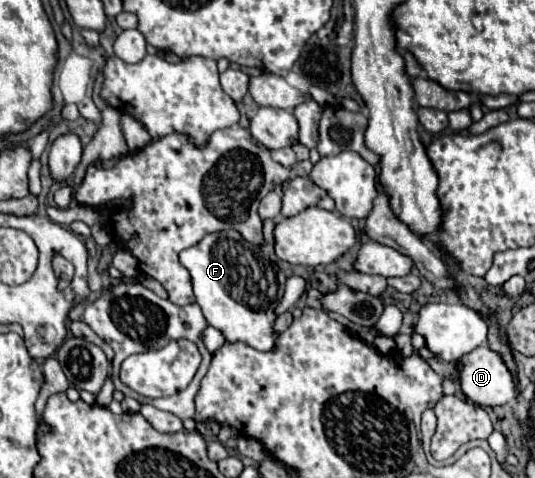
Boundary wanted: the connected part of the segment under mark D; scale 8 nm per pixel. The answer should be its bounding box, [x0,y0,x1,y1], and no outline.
[459,345,517,407]

